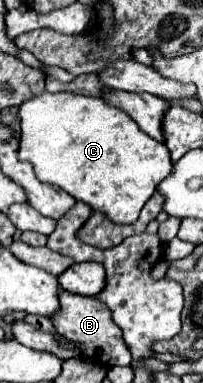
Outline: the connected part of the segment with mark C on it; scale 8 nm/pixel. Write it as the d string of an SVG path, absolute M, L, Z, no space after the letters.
M42 92L20 106L20 128L18 158L34 166L38 180L60 186L76 200L88 204L94 212L102 212L114 224L134 224L144 202L174 170L166 144L140 132L124 110L108 106L100 98L70 92Z

